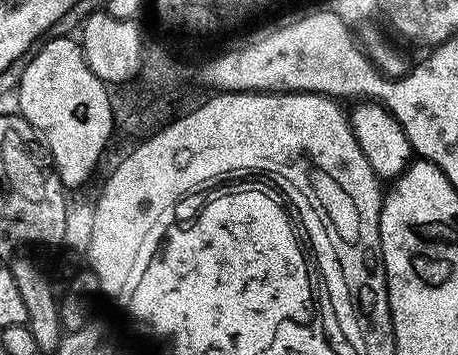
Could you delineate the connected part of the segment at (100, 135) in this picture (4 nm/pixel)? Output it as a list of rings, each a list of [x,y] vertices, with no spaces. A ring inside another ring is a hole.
[[[71,35],[44,40],[34,50],[31,62],[19,81],[18,112],[45,142],[53,172],[68,190],[85,184],[94,175],[111,141],[111,132],[115,126],[117,129],[115,109],[107,89],[105,82],[93,75],[82,44]]]

